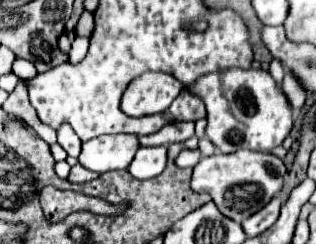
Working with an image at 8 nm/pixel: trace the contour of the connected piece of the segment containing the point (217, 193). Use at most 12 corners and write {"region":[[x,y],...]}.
{"region":[[271,152],[201,158],[191,188],[241,222],[283,188]]}

